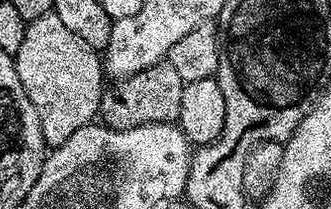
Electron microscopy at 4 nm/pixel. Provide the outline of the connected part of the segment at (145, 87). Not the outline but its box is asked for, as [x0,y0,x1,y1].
[98,59,183,130]

